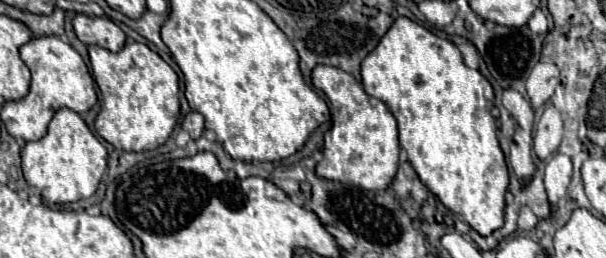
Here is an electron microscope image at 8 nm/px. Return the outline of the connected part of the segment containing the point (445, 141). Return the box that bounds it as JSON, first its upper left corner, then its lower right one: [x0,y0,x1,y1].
[362,17,508,235]

